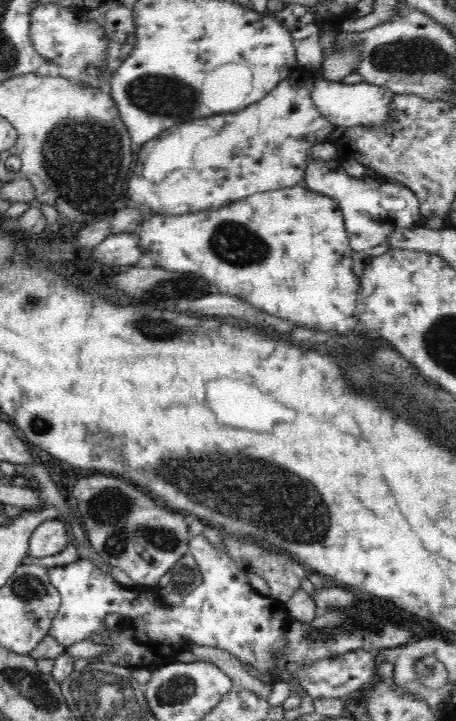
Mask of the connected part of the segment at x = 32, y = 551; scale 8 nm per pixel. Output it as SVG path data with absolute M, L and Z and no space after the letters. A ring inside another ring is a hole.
M61 518L44 520L37 526L29 540L29 559L44 558L58 554L71 543L68 523Z

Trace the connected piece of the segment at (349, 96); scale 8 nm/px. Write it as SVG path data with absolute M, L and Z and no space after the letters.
M319 78L311 88L311 97L314 106L333 125L336 126L370 126L381 125L389 117L392 97L395 94L390 89L368 83L346 84L341 82L328 81L326 78Z

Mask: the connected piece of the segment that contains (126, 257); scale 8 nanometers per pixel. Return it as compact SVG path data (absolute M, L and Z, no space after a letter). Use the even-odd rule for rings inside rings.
M116 233L104 238L94 250L92 256L106 266L136 264L141 256L138 237L132 233Z

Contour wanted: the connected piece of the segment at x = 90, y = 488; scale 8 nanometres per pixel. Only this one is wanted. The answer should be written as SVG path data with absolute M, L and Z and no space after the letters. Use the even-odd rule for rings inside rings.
M92 474L76 484L72 490L72 498L79 503L80 518L83 522L83 530L87 530L88 546L91 546L99 554L103 562L109 562L112 566L124 570L138 586L158 587L158 582L184 554L189 552L188 523L184 521L185 514L172 510L162 503L158 503L150 493L128 484L122 478L104 476L104 474Z

